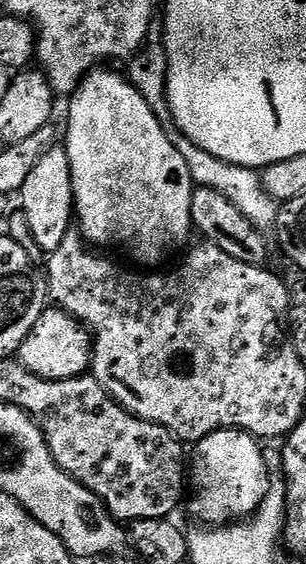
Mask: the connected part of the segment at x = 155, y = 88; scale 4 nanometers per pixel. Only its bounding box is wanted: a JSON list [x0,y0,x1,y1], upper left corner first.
[125,26,281,230]

